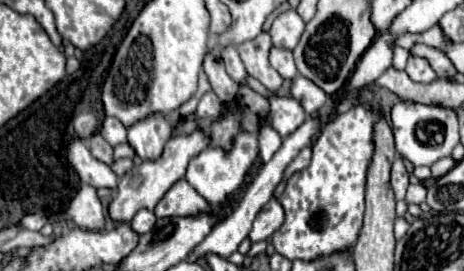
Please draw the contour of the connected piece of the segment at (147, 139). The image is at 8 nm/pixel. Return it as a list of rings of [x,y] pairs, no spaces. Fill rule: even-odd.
[[[149,115],[143,121],[129,127],[127,143],[133,147],[139,159],[159,159],[165,143],[171,137],[169,121],[163,115]]]

